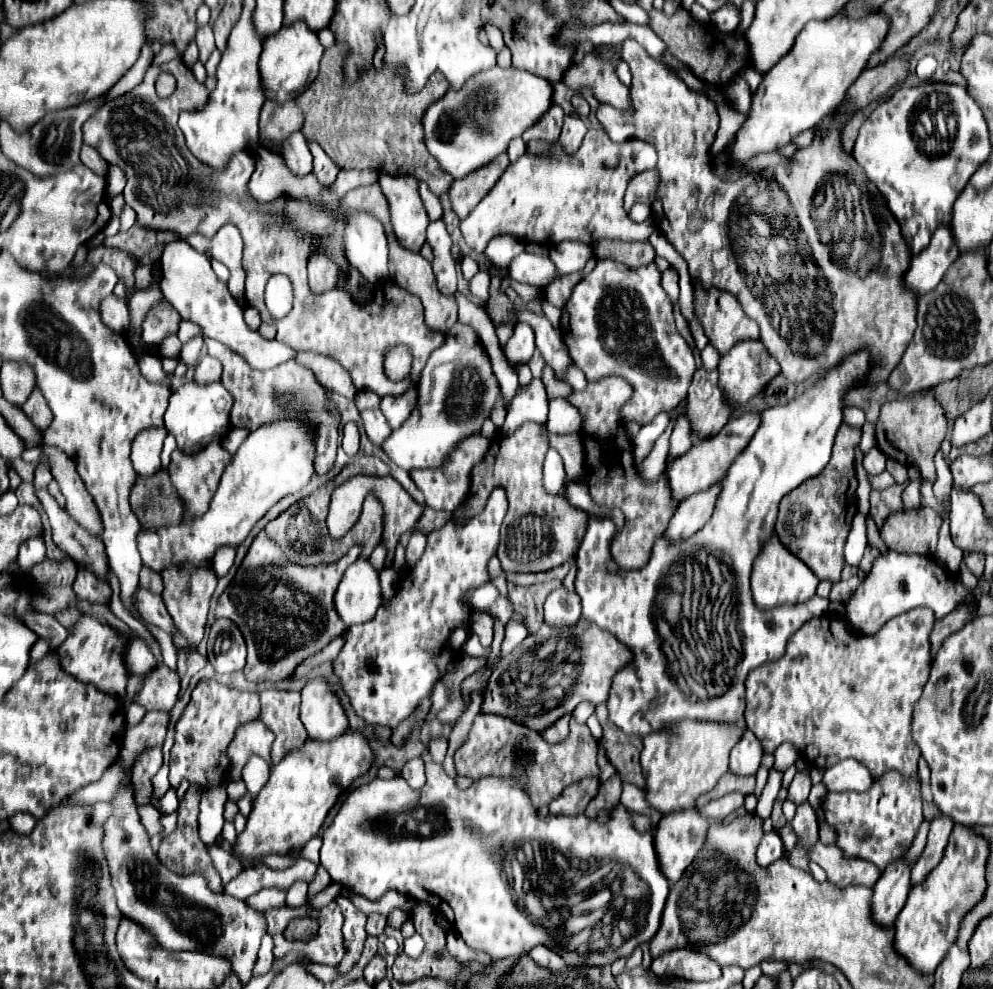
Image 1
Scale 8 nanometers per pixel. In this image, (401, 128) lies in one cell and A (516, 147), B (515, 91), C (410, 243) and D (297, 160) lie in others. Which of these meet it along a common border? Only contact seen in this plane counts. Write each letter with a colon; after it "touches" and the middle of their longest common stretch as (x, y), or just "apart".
A: apart
B: touches (424, 142)
C: touches (403, 175)
D: touches (304, 136)

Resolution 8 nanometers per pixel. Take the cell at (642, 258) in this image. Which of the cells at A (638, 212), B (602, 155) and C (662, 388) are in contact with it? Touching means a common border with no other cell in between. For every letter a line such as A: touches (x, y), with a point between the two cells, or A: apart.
A: apart
B: touches (618, 240)
C: touches (630, 267)

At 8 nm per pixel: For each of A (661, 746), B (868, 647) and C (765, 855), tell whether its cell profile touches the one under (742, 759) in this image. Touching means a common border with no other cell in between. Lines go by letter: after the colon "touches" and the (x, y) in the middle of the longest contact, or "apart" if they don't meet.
A: touches (731, 747)
B: touches (756, 737)
C: apart

